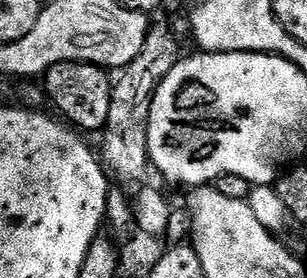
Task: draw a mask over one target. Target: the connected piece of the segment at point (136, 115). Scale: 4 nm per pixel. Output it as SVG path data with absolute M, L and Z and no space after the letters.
M153 24L146 35L146 43L142 43L142 51L138 51L138 59L134 59L119 70L112 87L110 115L102 130L104 136L102 164L109 174L117 173L128 181L143 182L145 180L143 177L150 173L148 159L150 107L162 79L170 75L170 71L181 57L182 49L177 45L176 34L171 28L167 24Z

